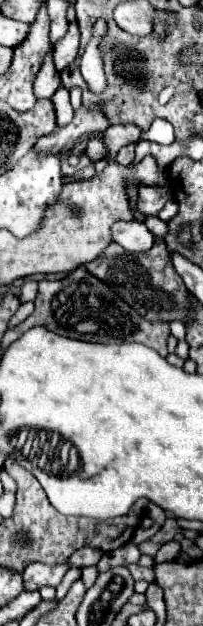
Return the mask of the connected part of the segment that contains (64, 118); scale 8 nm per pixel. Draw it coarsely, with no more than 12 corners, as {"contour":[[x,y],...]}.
{"contour":[[66,88],[52,96],[58,126],[72,120],[72,104]]}

